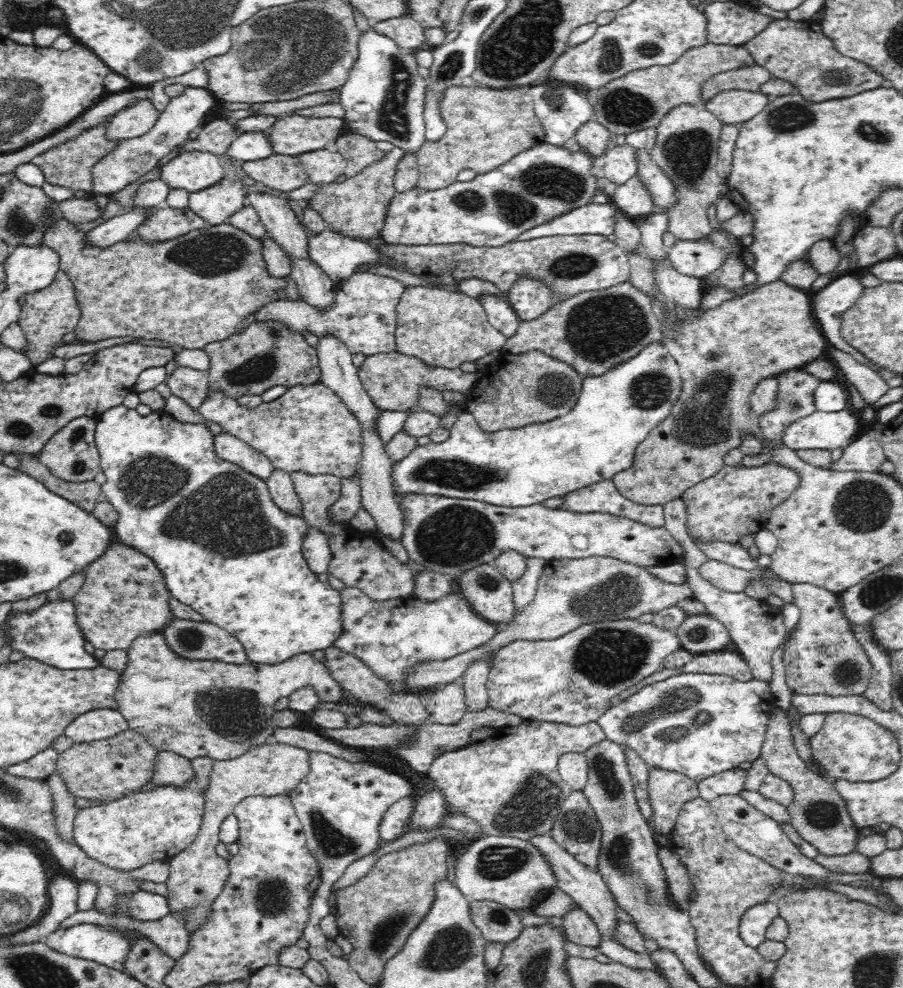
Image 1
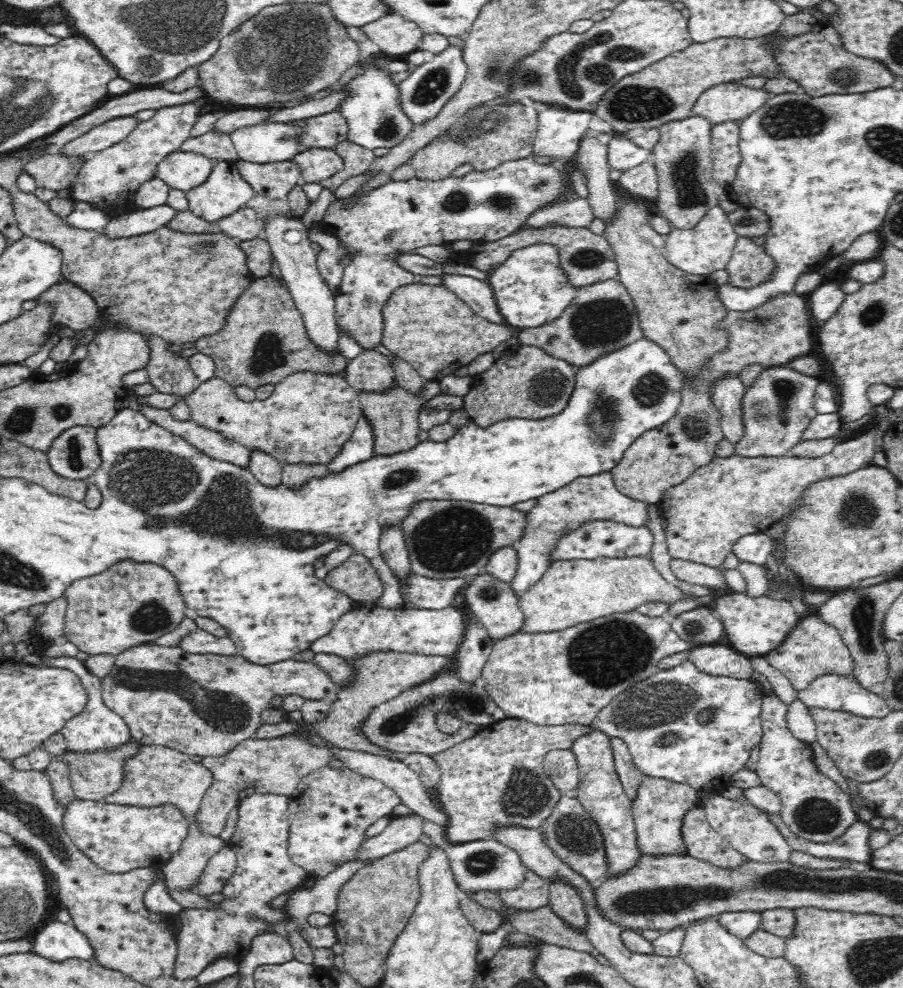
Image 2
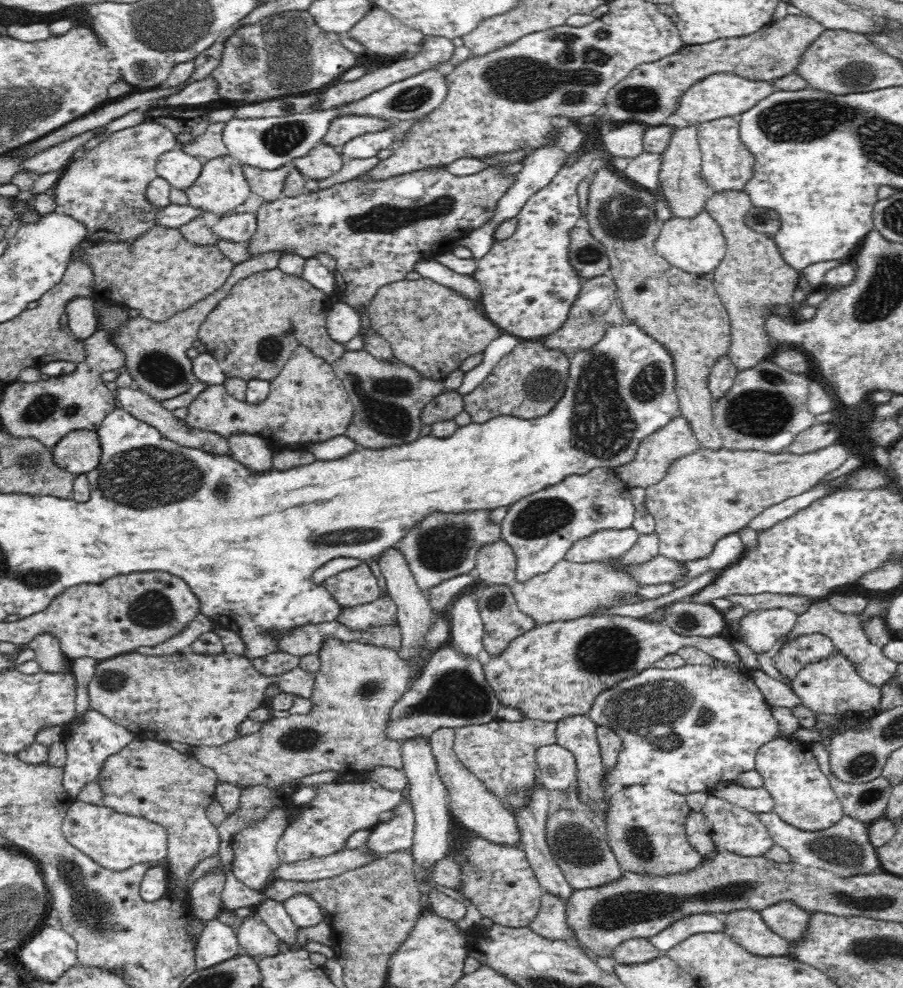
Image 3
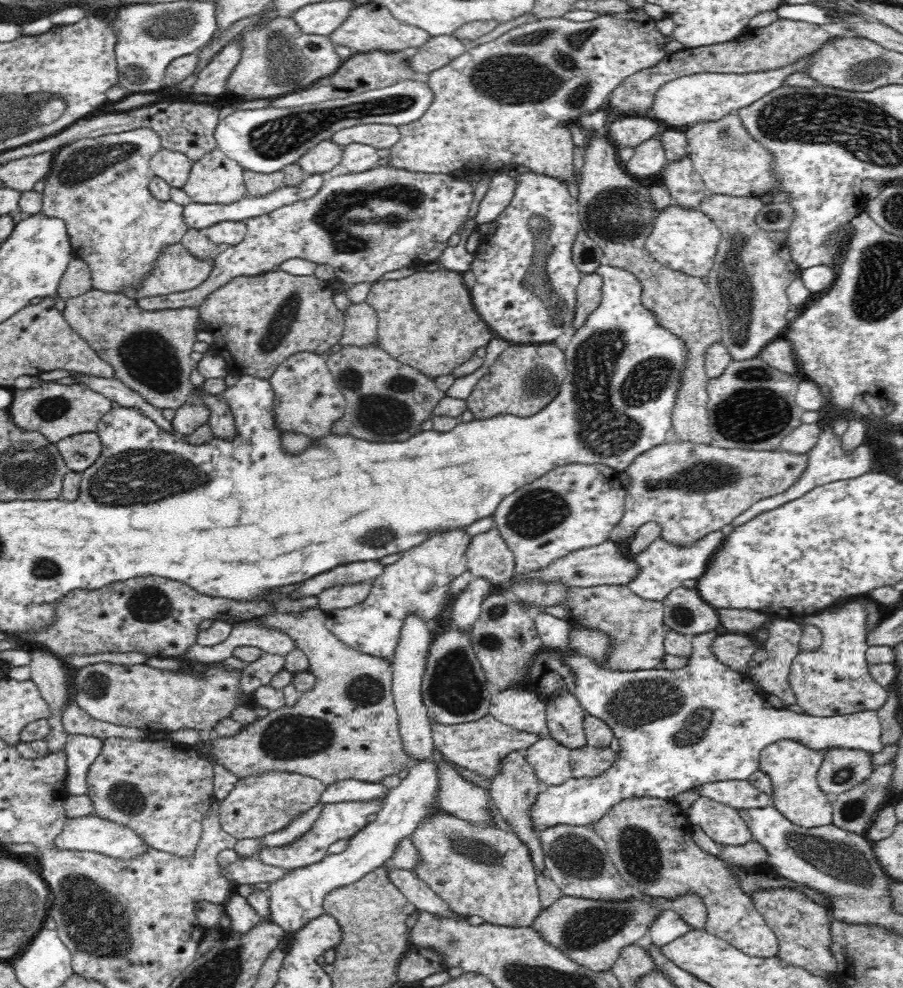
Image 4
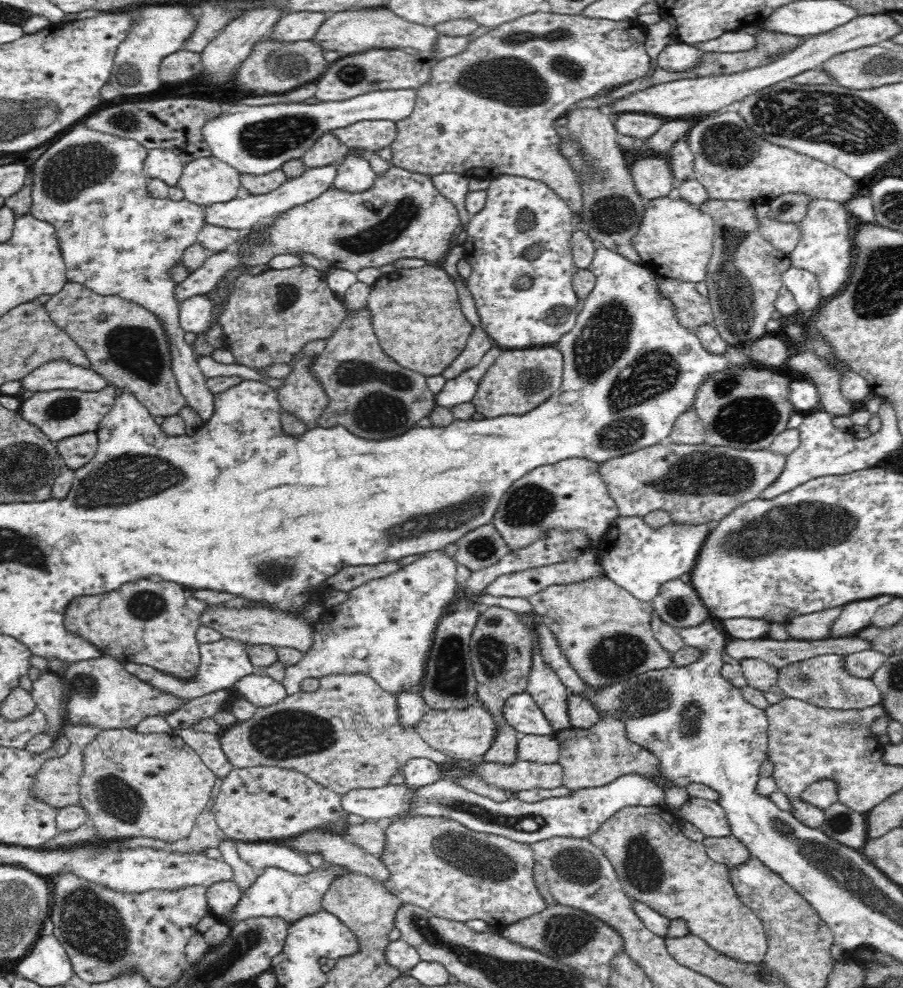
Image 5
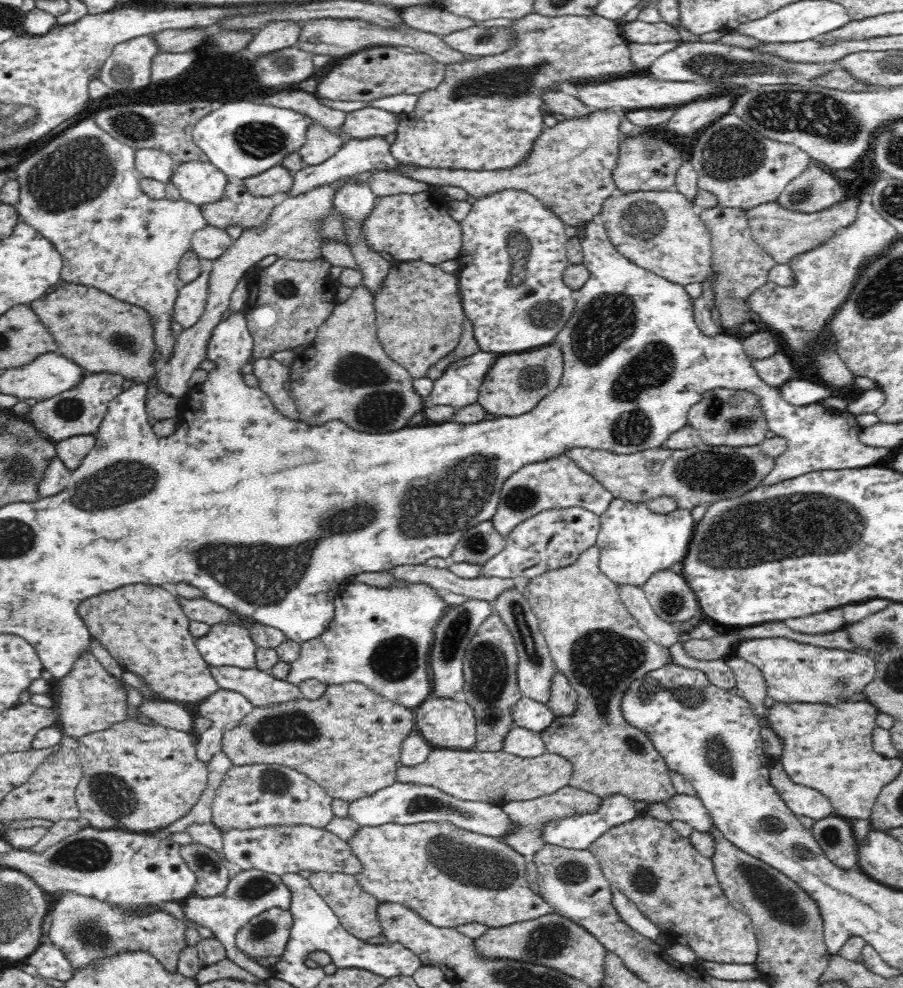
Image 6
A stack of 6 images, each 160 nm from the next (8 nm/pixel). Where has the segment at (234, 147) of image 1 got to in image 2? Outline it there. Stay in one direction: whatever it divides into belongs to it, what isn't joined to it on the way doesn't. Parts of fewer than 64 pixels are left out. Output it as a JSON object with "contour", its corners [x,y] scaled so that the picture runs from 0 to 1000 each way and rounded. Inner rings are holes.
{"contour":[[[289,124],[272,128],[257,134],[254,140],[260,149],[262,160],[272,164],[312,164],[324,161],[339,152],[330,145],[333,133],[321,124]]]}

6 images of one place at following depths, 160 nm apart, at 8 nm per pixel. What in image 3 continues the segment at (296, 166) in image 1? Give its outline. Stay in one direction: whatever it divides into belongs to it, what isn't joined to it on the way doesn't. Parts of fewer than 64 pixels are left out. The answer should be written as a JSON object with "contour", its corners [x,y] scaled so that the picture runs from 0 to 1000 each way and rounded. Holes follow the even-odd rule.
{"contour":[[[270,167],[269,176],[279,194],[283,194],[297,204],[301,204],[311,197],[315,184],[317,184],[322,170],[293,172]]]}

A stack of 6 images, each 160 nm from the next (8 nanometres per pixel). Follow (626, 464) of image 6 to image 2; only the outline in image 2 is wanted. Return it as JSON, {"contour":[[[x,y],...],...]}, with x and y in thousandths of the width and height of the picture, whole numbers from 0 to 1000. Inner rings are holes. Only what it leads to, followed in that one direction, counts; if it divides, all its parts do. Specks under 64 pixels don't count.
{"contour":[[[966,433],[945,444],[928,448],[921,457],[906,464],[837,463],[811,461],[791,463],[787,469],[775,473],[757,488],[741,494],[729,509],[736,516],[740,534],[736,544],[745,566],[765,567],[793,574],[807,590],[808,597],[828,600],[828,590],[817,575],[805,575],[802,567],[812,558],[816,547],[827,540],[849,539],[873,518],[890,494],[913,482],[930,482],[967,470],[971,435]]]}

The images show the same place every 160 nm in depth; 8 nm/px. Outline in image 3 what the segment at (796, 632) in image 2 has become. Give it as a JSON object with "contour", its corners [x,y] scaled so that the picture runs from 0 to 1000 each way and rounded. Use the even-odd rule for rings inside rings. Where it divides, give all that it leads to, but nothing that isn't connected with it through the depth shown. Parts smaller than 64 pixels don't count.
{"contour":[[[886,642],[874,647],[867,656],[855,666],[855,671],[873,687],[880,687],[885,678],[901,670],[917,668],[928,662],[921,647],[914,642]]]}

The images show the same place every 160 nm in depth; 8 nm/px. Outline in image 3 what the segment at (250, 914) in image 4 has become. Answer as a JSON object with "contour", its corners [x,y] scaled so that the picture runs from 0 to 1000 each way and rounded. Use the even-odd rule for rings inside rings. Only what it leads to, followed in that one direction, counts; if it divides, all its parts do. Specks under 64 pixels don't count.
{"contour":[[[283,927],[274,928],[268,937],[260,940],[260,944],[268,966],[279,971],[306,968],[312,964],[311,950]]]}

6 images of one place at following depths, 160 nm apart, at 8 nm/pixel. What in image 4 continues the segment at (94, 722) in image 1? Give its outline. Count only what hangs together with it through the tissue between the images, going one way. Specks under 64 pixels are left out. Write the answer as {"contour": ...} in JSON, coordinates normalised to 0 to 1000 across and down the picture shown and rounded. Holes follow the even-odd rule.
{"contour":[[[93,743],[75,744],[72,753],[74,783],[72,800],[76,805],[92,805],[97,802],[96,785],[100,775],[111,765],[114,751],[111,745]]]}

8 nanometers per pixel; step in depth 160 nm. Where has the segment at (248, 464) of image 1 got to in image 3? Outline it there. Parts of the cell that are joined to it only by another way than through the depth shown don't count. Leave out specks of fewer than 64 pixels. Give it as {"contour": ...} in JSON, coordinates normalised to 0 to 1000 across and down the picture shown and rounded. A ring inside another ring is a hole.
{"contour":[[[132,394],[127,398],[127,403],[133,405],[133,411],[141,415],[146,421],[154,423],[157,427],[173,432],[186,445],[195,447],[203,452],[217,453],[228,456],[230,460],[255,461],[252,444],[238,437],[230,437],[210,431],[205,424],[195,423],[192,416],[182,413],[176,406],[171,405],[165,399],[155,394]]]}

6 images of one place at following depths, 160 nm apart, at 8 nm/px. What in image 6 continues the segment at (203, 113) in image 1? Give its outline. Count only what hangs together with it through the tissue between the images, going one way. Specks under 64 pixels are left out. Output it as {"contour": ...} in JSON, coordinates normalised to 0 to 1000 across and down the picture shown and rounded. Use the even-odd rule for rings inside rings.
{"contour":[[[91,121],[86,123],[84,128],[71,132],[64,140],[55,142],[47,152],[42,152],[38,158],[33,158],[31,162],[22,164],[22,166],[16,171],[18,173],[18,183],[21,187],[21,199],[22,202],[17,206],[17,212],[22,217],[22,222],[37,229],[41,235],[47,236],[53,244],[60,247],[60,250],[69,258],[70,268],[68,273],[68,283],[82,286],[84,288],[101,289],[111,295],[115,295],[126,302],[134,305],[142,306],[151,309],[162,317],[164,317],[166,326],[169,330],[169,341],[174,348],[174,354],[177,358],[178,366],[186,366],[192,359],[192,354],[196,345],[196,339],[194,338],[190,328],[194,322],[194,308],[197,302],[197,295],[200,290],[200,283],[198,281],[198,265],[199,262],[206,258],[213,251],[214,237],[230,229],[230,224],[227,223],[221,209],[213,206],[204,201],[199,202],[186,202],[183,199],[178,201],[166,200],[155,189],[156,179],[153,173],[151,173],[150,167],[150,155],[151,152],[140,145],[133,144],[122,136],[112,132],[104,121]]]}

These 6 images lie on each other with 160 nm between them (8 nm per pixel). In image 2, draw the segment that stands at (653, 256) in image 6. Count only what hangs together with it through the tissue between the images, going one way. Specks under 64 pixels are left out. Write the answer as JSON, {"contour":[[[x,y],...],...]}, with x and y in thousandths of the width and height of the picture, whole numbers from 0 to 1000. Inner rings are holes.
{"contour":[[[796,206],[784,213],[780,221],[764,233],[745,231],[741,236],[740,239],[735,240],[738,249],[734,255],[740,265],[757,275],[777,279],[785,279],[793,273],[804,271],[819,241],[813,232],[806,215]]]}

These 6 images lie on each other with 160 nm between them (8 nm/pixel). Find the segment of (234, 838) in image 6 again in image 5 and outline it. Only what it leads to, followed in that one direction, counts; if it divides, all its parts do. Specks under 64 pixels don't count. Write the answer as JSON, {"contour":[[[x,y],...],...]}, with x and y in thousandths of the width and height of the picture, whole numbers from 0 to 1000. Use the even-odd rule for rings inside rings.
{"contour":[[[343,839],[329,847],[306,849],[305,852],[316,854],[332,864],[357,864],[358,874],[370,873],[370,876],[386,879],[392,884],[404,885],[419,892],[427,893],[433,886],[422,869],[406,863],[382,846],[365,843],[365,841]]]}

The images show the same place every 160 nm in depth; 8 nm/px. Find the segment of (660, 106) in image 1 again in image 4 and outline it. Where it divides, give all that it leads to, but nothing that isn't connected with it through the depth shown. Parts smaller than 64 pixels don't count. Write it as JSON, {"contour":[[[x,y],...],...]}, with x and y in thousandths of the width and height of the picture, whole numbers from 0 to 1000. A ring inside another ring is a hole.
{"contour":[[[862,19],[852,26],[842,28],[829,27],[818,37],[808,43],[784,46],[771,49],[755,49],[739,55],[726,67],[713,69],[689,85],[682,87],[674,97],[672,108],[684,111],[689,118],[724,119],[722,108],[726,103],[726,92],[739,83],[777,73],[793,74],[845,74],[852,71],[862,71],[880,64],[887,59],[895,58],[920,38],[915,26],[897,24],[890,21]]]}

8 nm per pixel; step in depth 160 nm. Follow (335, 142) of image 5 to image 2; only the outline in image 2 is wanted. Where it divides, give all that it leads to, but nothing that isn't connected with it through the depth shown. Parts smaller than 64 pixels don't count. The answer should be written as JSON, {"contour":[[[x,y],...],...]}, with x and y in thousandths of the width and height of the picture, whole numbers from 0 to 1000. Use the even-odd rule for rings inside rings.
{"contour":[[[346,150],[328,156],[324,163],[332,170],[336,184],[354,185],[373,176],[380,160],[370,151]]]}

